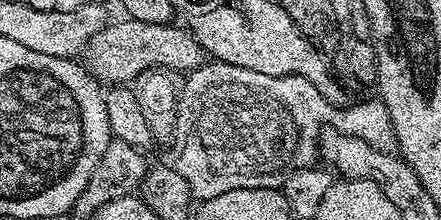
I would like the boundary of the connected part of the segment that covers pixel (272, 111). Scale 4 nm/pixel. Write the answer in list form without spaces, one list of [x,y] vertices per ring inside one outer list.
[[[205,63],[201,65],[199,69],[194,69],[191,73],[187,74],[184,90],[180,96],[176,139],[174,142],[174,150],[176,149],[174,167],[178,171],[178,175],[182,175],[182,179],[186,179],[186,183],[190,183],[190,191],[192,192],[193,198],[200,203],[214,199],[218,195],[226,195],[226,191],[238,191],[239,189],[280,189],[291,173],[299,169],[313,168],[313,166],[317,164],[320,135],[322,130],[328,126],[338,130],[339,133],[354,135],[358,139],[362,139],[366,143],[370,143],[379,149],[391,150],[396,143],[394,127],[390,123],[390,115],[386,111],[383,101],[379,99],[373,99],[373,101],[363,101],[363,99],[360,99],[351,105],[337,107],[331,105],[328,100],[321,95],[318,91],[318,87],[314,87],[314,83],[310,83],[298,75],[275,77],[274,75],[262,75],[258,71],[246,71],[246,67],[234,67],[233,65],[225,65],[223,63]]]

